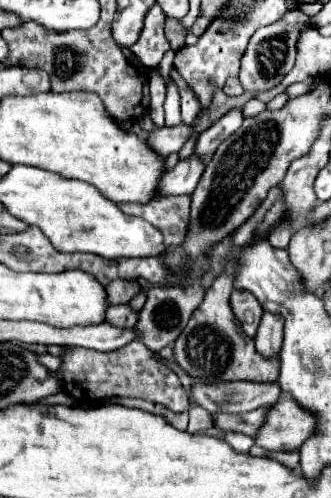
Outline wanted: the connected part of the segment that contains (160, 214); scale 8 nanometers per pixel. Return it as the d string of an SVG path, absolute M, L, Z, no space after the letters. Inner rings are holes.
M170 195L154 199L148 205L130 205L120 203L126 215L144 217L148 223L158 227L164 235L166 247L180 243L184 239L184 231L188 229L188 211L190 211L190 195Z

